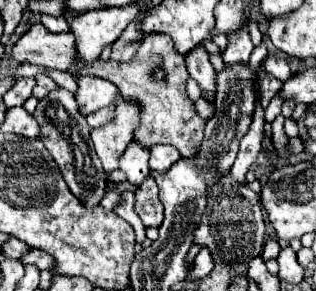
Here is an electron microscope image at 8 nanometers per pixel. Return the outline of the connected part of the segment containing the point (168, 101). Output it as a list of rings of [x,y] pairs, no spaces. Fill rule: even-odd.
[[[150,33],[150,37],[144,37],[144,43],[138,49],[134,61],[130,61],[130,63],[116,63],[116,61],[102,63],[98,59],[92,65],[84,67],[80,73],[82,75],[96,75],[96,77],[112,81],[118,87],[118,95],[120,97],[132,99],[132,101],[136,101],[142,107],[142,123],[140,123],[140,127],[134,133],[134,143],[140,143],[144,147],[150,147],[154,143],[166,143],[166,145],[176,147],[182,157],[192,157],[192,155],[198,153],[198,147],[200,147],[202,137],[204,137],[204,123],[206,121],[196,113],[194,105],[186,97],[186,79],[188,79],[188,73],[186,73],[186,67],[184,67],[184,57],[174,49],[174,41],[170,41],[170,37],[166,37],[162,33]],[[156,65],[164,67],[164,71],[168,73],[166,81],[156,81],[156,79],[150,77],[150,73],[152,73],[152,69]]]

